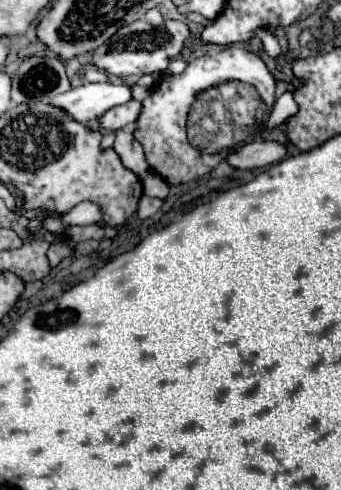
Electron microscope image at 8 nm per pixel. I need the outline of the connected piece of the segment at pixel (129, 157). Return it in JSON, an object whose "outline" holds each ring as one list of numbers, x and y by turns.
{"outline":[[130,126,120,128,116,132,116,140,114,140,114,152,118,152,122,164,126,168,130,168,140,180,144,180,150,174,150,166,144,158,144,150,142,144,132,136]]}

